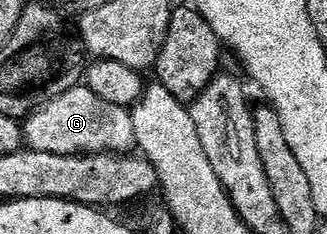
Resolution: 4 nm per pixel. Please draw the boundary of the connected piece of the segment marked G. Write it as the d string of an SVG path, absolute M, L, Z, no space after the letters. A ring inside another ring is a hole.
M85 84L76 86L72 91L64 91L64 95L38 108L24 121L25 144L31 149L52 155L129 154L135 148L135 139L130 109L100 99L100 95L87 89Z

